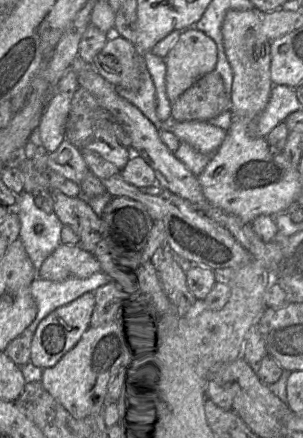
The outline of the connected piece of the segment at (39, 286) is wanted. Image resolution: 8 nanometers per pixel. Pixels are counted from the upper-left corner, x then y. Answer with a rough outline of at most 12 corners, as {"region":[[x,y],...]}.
{"region":[[103,272],[62,282],[38,277],[31,284],[37,315],[36,332],[56,309],[86,293],[113,285]]}

